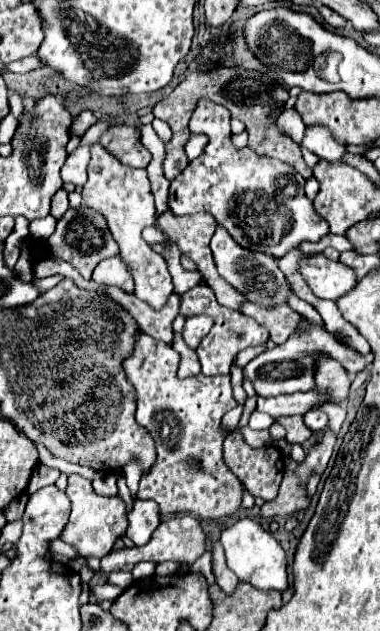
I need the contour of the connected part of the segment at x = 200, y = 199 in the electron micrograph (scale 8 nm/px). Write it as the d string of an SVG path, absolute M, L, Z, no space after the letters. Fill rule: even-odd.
M201 101L189 121L189 129L193 133L203 131L209 143L203 153L189 161L181 175L171 181L169 209L175 215L207 211L239 245L273 257L283 257L303 241L317 243L329 233L327 221L315 213L311 199L303 191L305 179L291 165L257 157L251 149L235 149L231 145L227 109Z

